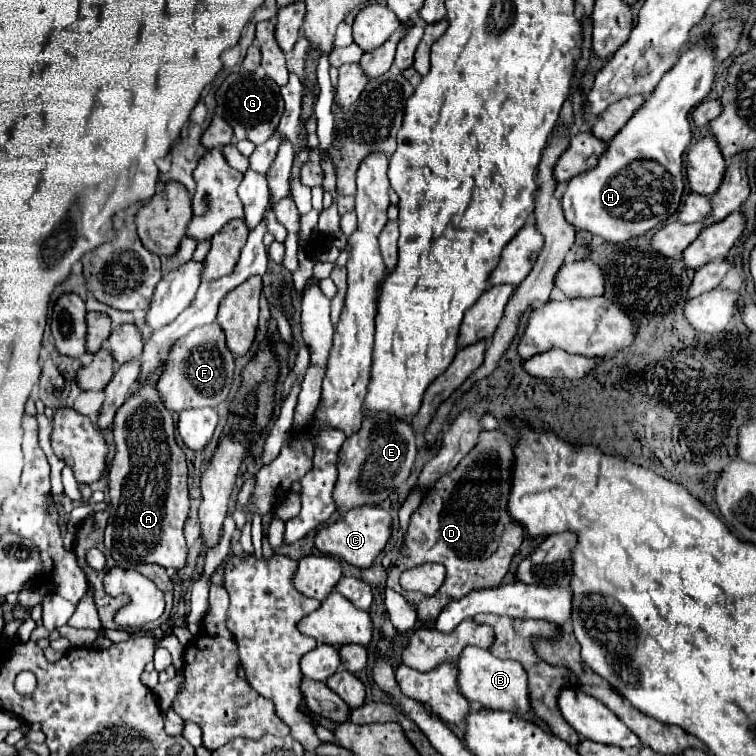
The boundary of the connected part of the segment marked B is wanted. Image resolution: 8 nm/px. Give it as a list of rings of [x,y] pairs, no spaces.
[[[466,646],[458,656],[458,688],[466,700],[478,702],[490,710],[506,710],[518,716],[530,710],[526,698],[526,672],[514,660],[500,660],[490,654],[490,650],[478,646]]]

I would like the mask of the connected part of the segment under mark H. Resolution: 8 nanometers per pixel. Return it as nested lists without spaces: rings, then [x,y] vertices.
[[[704,42],[680,54],[676,66],[662,76],[642,108],[608,142],[598,164],[568,182],[562,210],[576,230],[590,232],[606,242],[626,242],[676,214],[684,192],[682,154],[690,144],[688,112],[708,96],[714,80],[714,64],[712,50]]]

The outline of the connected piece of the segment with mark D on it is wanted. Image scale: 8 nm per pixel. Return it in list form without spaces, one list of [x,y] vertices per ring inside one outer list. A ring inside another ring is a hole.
[[[482,430],[478,444],[466,454],[466,458],[462,458],[454,472],[446,474],[432,486],[412,514],[404,534],[404,554],[398,556],[388,572],[388,588],[414,602],[418,618],[424,624],[432,624],[450,598],[462,598],[474,588],[498,586],[508,572],[512,556],[524,540],[524,530],[506,514],[512,460],[512,442],[500,430]],[[426,562],[444,564],[446,580],[440,590],[432,596],[404,590],[398,584],[400,574]]]

